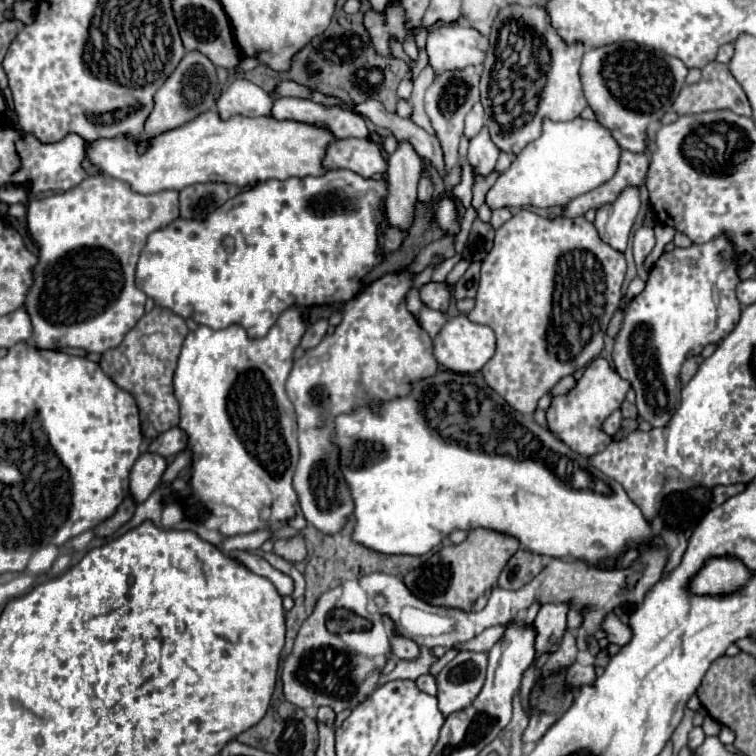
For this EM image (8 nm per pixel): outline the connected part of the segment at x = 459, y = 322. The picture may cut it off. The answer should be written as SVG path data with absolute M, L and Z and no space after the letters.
M465 314L447 320L443 330L435 336L435 358L451 372L459 374L475 374L479 372L495 354L495 332L489 326L471 322Z

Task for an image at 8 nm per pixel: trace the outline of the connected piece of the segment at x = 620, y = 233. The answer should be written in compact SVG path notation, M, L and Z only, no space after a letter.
M627 186L615 202L597 208L595 228L607 244L619 248L619 252L625 252L637 212L639 212L639 186Z

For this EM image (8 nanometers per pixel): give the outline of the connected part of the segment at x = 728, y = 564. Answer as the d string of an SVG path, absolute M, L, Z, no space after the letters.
M713 556L691 578L689 592L695 596L729 596L753 578L753 570L737 556Z

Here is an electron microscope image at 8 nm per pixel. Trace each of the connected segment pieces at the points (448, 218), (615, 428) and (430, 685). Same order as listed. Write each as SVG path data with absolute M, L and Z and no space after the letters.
M443 198L439 200L437 208L435 208L435 220L439 222L439 226L451 234L459 232L459 224L457 224L457 210L455 210L455 202L451 198Z
M617 410L617 412L613 412L607 420L605 420L605 424L603 424L603 430L609 434L609 436L613 436L615 432L619 432L619 428L621 428L621 420L623 420L623 416L621 416L621 410Z
M423 674L423 676L419 676L415 682L417 682L417 686L419 686L423 692L427 692L427 694L431 694L431 696L435 696L435 694L437 694L435 678L433 678L431 674Z

